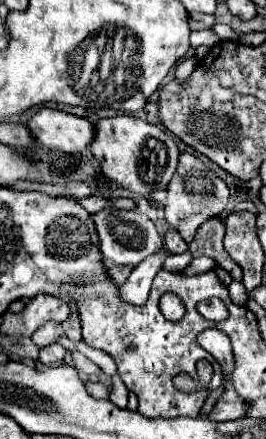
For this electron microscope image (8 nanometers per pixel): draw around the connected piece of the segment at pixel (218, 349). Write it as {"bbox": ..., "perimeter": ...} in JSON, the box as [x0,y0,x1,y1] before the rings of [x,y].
{"bbox":[197,329,235,375],"perimeter":[[[207,329],[205,333],[201,333],[197,337],[197,343],[217,359],[217,363],[221,365],[225,375],[231,375],[231,371],[235,367],[235,357],[233,357],[231,341],[229,341],[229,337],[223,331]]]}

